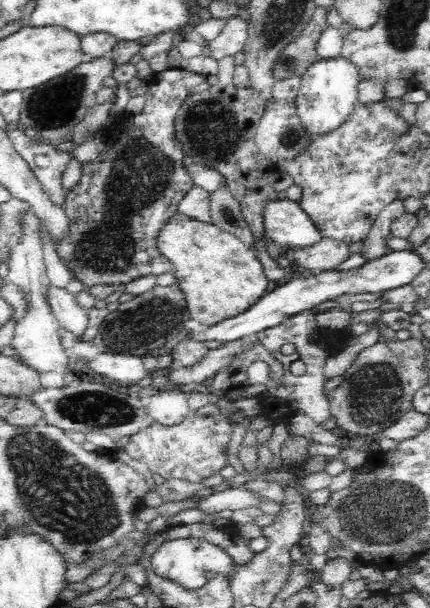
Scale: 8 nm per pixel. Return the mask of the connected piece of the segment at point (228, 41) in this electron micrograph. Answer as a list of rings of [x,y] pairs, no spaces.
[[[234,16],[227,20],[227,24],[221,33],[209,42],[210,56],[220,62],[226,56],[234,56],[242,51],[248,36],[247,21],[240,16]]]

